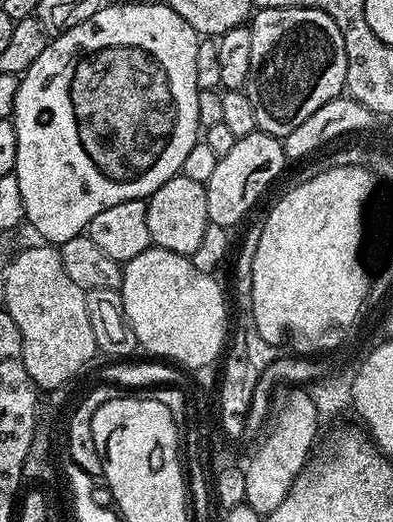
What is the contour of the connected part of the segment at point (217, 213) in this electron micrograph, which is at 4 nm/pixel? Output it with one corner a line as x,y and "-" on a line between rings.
260,129
240,136
237,143
231,145
231,153
218,158
215,173
211,173
208,183
205,184
209,222
233,229
241,218
244,220
254,210
252,207
256,205
257,198
276,181
277,174
285,166
285,148
278,136
266,135

